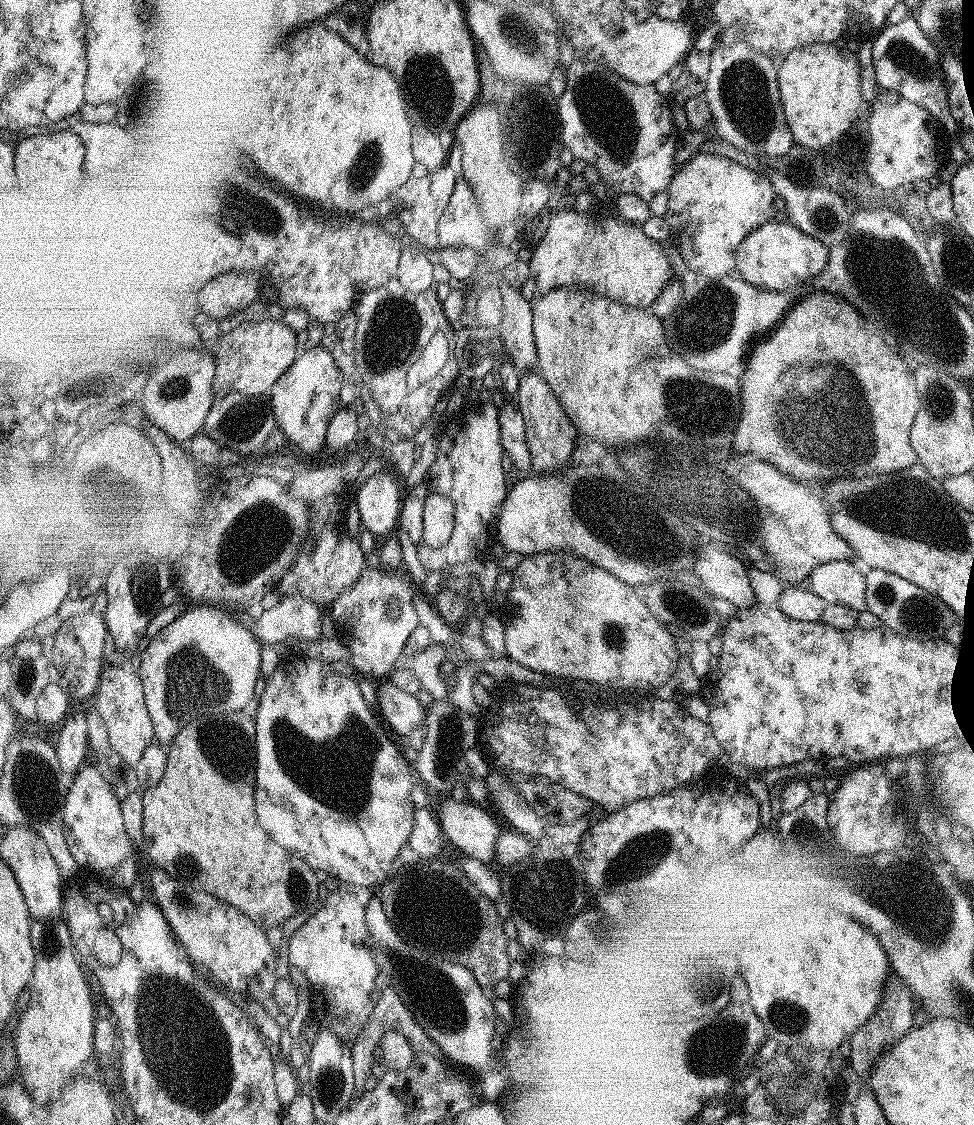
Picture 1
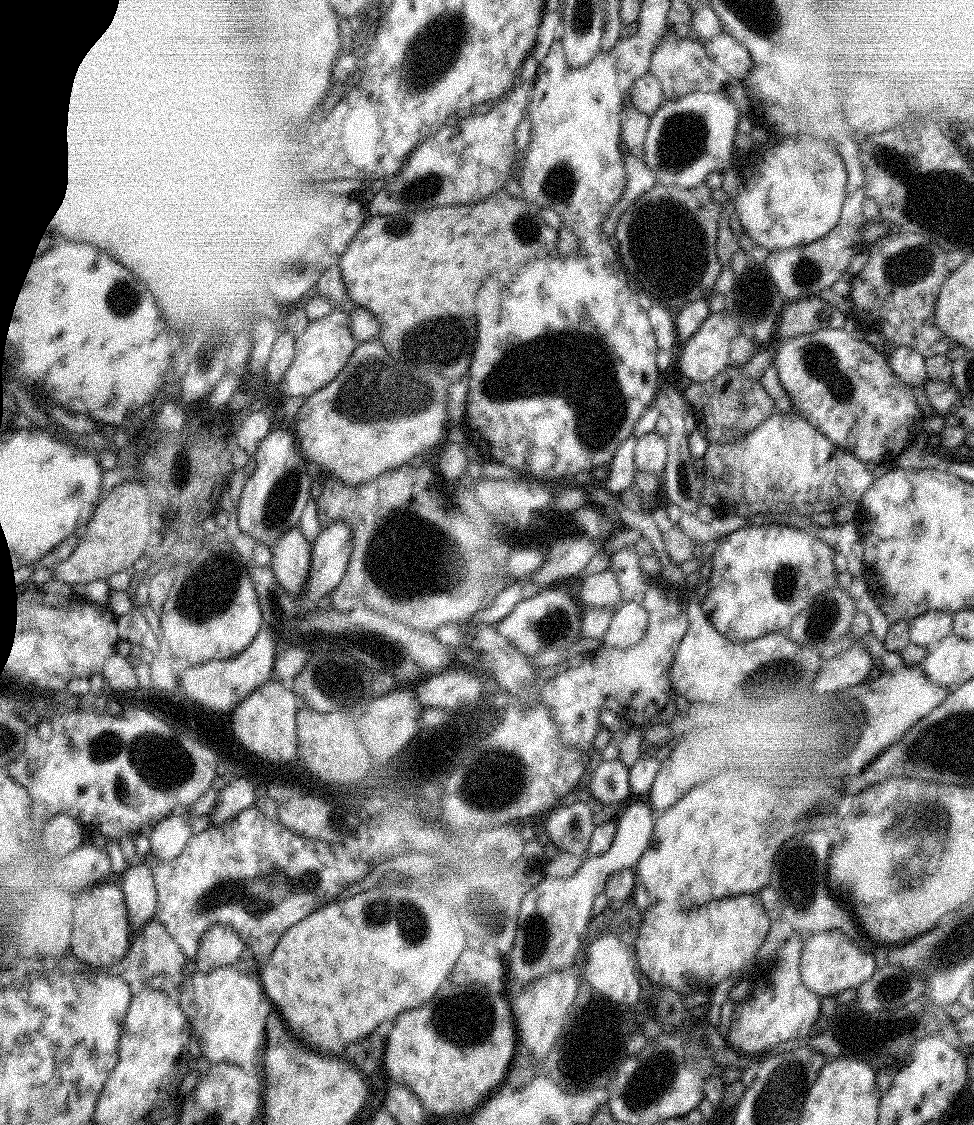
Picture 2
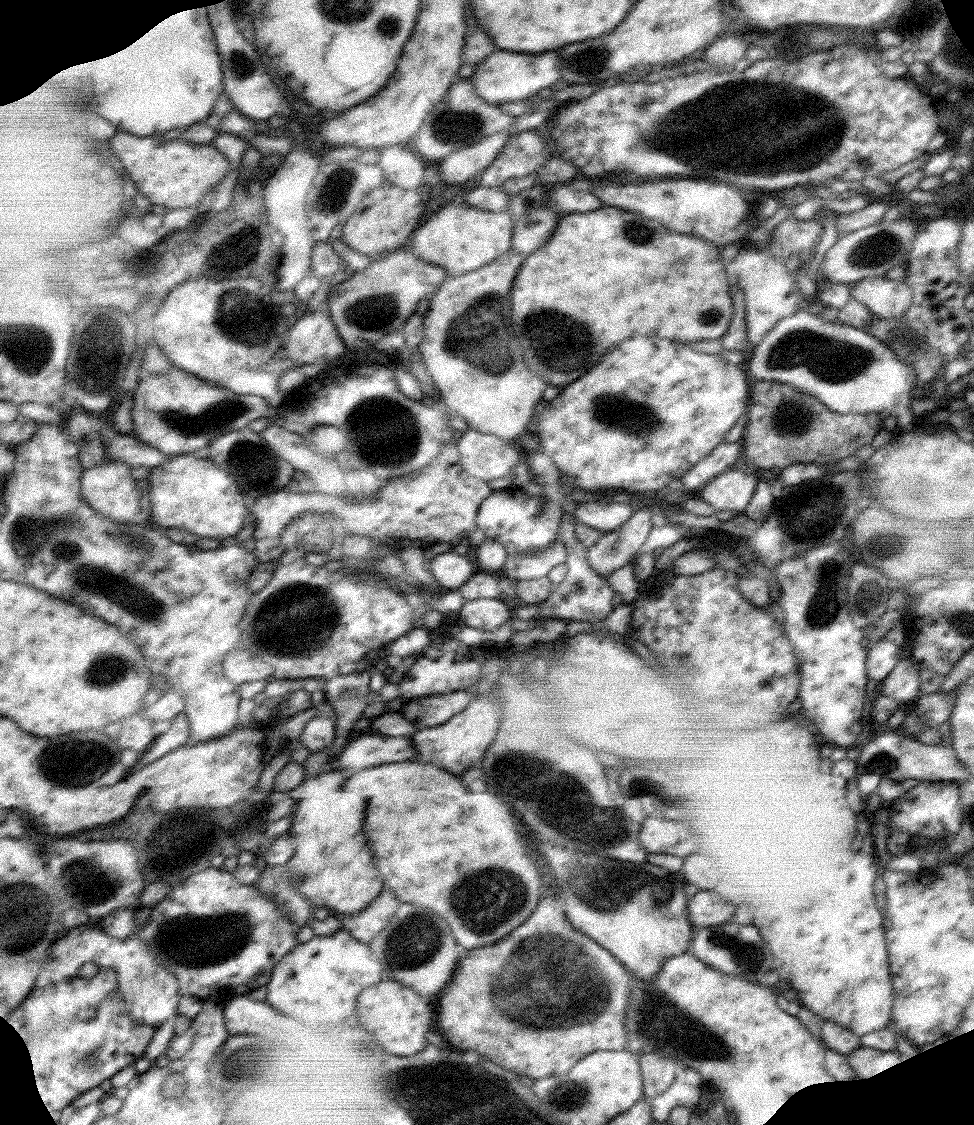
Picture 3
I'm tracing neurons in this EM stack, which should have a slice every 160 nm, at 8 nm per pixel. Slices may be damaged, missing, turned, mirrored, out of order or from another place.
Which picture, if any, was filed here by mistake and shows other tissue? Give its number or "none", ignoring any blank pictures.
none

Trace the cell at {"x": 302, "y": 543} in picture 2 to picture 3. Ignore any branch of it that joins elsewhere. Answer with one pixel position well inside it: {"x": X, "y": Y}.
{"x": 316, "y": 339}

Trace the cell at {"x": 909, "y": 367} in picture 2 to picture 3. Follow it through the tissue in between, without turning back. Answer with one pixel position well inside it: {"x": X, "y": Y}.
{"x": 881, "y": 658}

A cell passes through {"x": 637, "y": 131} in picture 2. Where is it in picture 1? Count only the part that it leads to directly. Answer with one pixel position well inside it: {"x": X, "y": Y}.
{"x": 389, "y": 1015}

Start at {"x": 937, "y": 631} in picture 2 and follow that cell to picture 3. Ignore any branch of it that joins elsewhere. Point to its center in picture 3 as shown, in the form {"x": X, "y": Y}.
{"x": 699, "y": 870}

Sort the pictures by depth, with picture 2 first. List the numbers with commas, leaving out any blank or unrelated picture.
2, 1, 3

